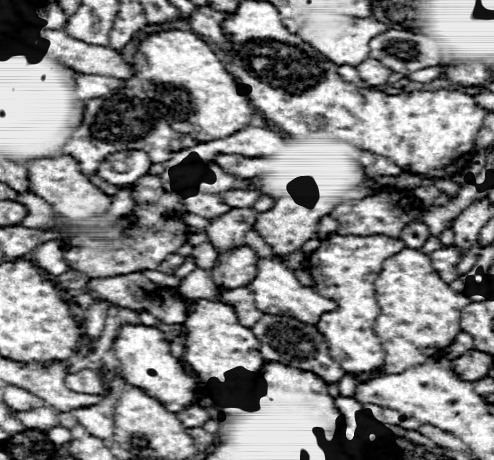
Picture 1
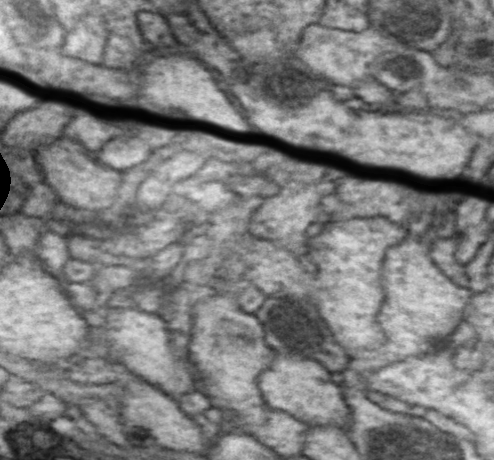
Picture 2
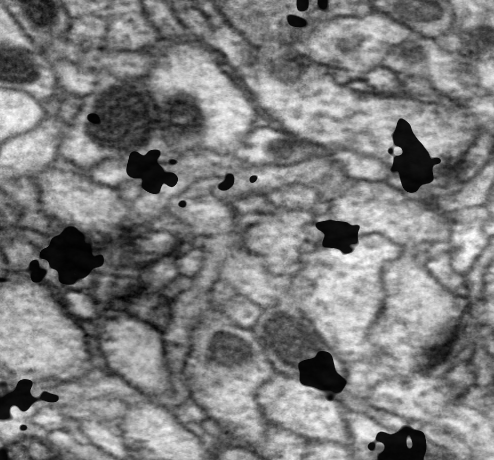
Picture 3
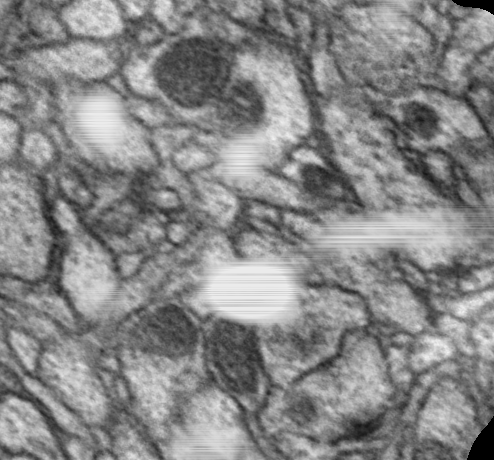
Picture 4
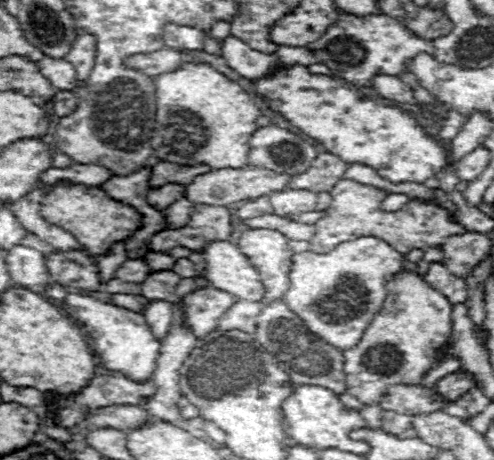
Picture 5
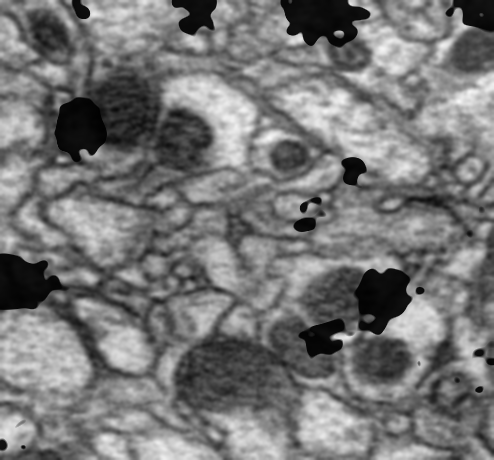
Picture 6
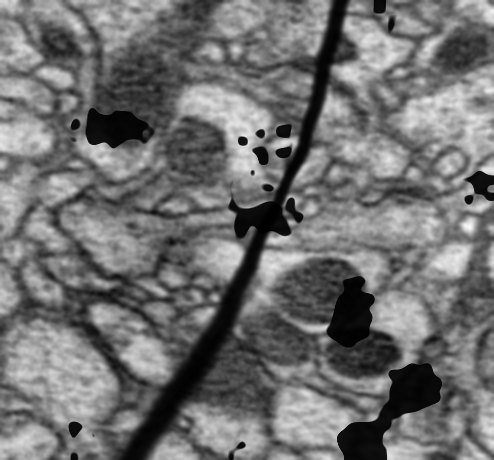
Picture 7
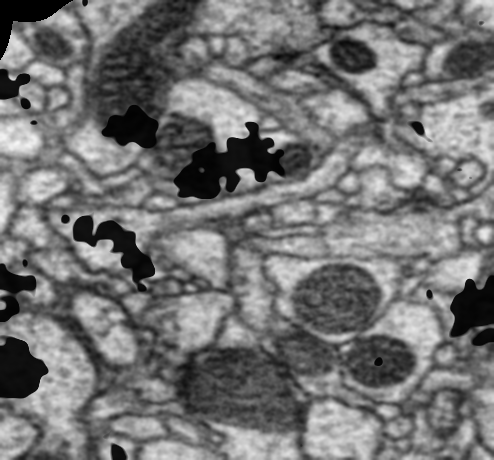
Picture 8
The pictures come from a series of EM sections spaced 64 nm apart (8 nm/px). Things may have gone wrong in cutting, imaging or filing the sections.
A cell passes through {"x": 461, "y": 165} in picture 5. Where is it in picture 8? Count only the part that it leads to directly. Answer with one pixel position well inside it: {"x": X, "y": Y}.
{"x": 469, "y": 172}

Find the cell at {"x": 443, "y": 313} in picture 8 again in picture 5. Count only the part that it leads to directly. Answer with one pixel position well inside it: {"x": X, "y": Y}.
{"x": 455, "y": 289}

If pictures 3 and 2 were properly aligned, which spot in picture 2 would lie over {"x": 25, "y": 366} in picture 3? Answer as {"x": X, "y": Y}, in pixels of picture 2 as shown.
{"x": 28, "y": 356}

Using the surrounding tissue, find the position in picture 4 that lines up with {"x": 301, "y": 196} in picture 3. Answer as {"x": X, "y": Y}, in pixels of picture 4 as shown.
{"x": 311, "y": 226}

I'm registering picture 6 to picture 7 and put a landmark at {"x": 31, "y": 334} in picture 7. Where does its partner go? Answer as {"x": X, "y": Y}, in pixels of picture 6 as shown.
{"x": 19, "y": 329}

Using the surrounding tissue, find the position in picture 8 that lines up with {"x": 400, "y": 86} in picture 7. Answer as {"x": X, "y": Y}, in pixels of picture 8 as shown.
{"x": 415, "y": 92}

